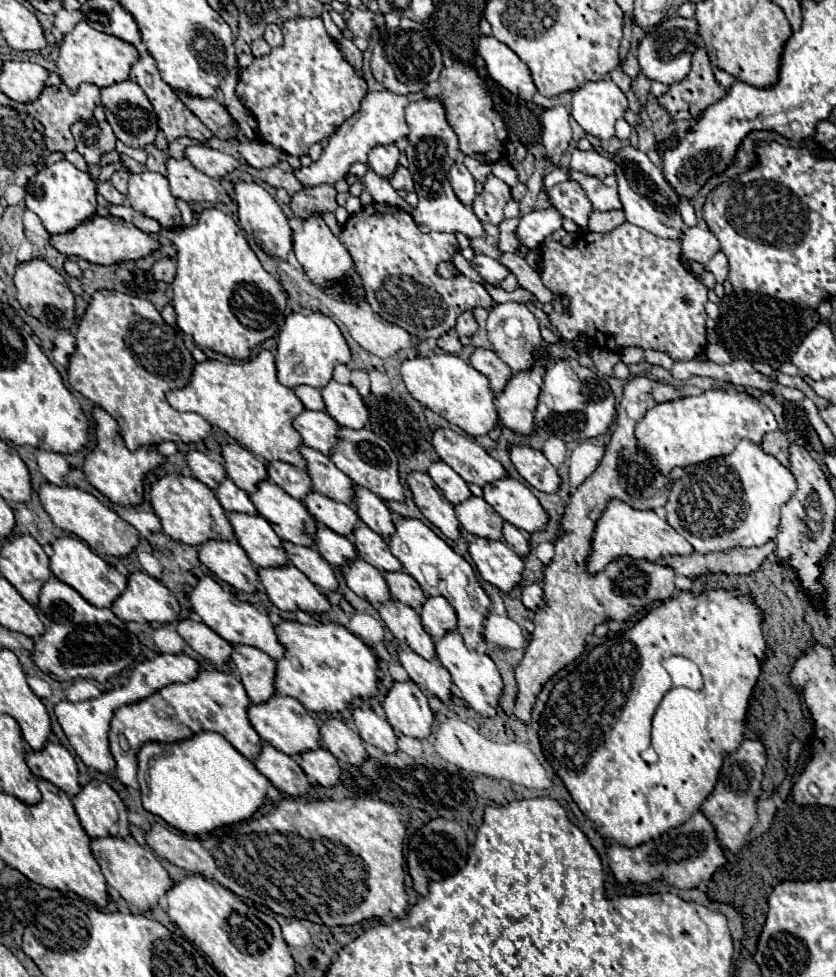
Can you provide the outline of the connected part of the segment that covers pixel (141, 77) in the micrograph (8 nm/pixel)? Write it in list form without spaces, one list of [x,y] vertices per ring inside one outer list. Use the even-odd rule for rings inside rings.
[[[142,54],[140,60],[132,66],[130,70],[130,80],[136,82],[148,96],[148,100],[152,102],[154,110],[156,110],[156,116],[158,116],[158,136],[156,136],[156,142],[154,146],[160,148],[160,150],[168,150],[168,144],[174,142],[176,138],[180,136],[188,136],[188,138],[196,138],[196,140],[210,140],[212,138],[212,132],[200,122],[200,118],[196,118],[186,106],[184,102],[180,102],[180,98],[176,94],[172,94],[174,90],[160,78],[160,72],[158,72],[158,66],[156,66],[156,60],[150,56],[150,54]]]

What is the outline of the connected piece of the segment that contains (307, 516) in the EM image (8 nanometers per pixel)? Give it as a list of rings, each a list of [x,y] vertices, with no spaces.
[[[274,482],[258,484],[258,490],[250,498],[258,514],[274,526],[282,540],[300,546],[314,546],[312,534],[316,530],[316,520],[300,500],[286,494]]]

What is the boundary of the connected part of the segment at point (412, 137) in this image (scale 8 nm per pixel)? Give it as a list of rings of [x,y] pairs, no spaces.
[[[422,98],[416,102],[410,102],[406,106],[406,122],[410,126],[408,134],[408,170],[414,176],[416,182],[416,194],[418,194],[418,206],[414,220],[418,224],[426,224],[430,230],[436,232],[462,232],[466,238],[480,238],[484,234],[482,222],[476,218],[470,206],[464,206],[450,182],[448,182],[448,170],[456,162],[456,156],[460,152],[458,148],[458,138],[452,126],[448,124],[444,102],[440,98]]]

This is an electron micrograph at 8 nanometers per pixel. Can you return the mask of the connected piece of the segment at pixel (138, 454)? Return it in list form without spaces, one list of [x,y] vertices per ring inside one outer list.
[[[96,408],[94,418],[96,418],[96,440],[98,442],[96,442],[96,448],[86,456],[86,462],[84,462],[84,474],[86,474],[88,482],[96,490],[100,490],[112,504],[120,504],[120,506],[142,504],[146,474],[152,472],[154,468],[158,468],[160,464],[164,464],[166,458],[156,450],[156,446],[142,446],[140,450],[130,452],[124,446],[118,422],[106,410]]]

